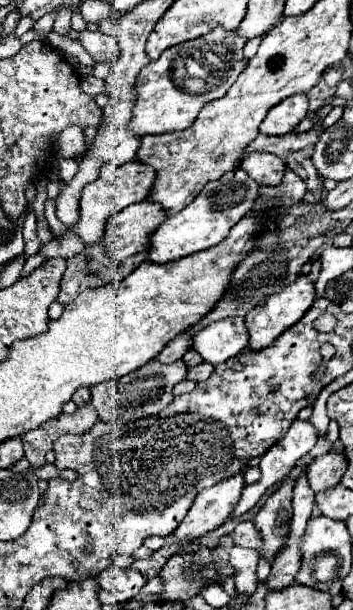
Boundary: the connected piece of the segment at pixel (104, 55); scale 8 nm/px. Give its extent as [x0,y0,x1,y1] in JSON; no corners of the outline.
[80,28,120,62]

